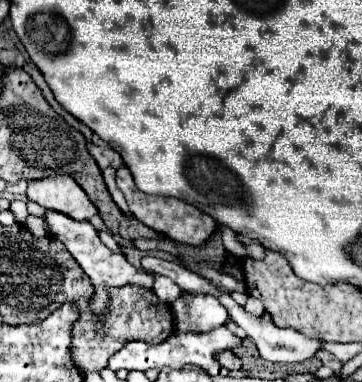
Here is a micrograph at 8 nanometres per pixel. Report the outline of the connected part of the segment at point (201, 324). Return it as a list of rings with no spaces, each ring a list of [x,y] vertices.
[[[182,292],[179,298],[170,304],[170,308],[174,318],[174,328],[180,332],[202,334],[222,326],[224,320],[228,320],[226,308],[212,296],[195,298],[194,304],[189,304],[189,293]]]

